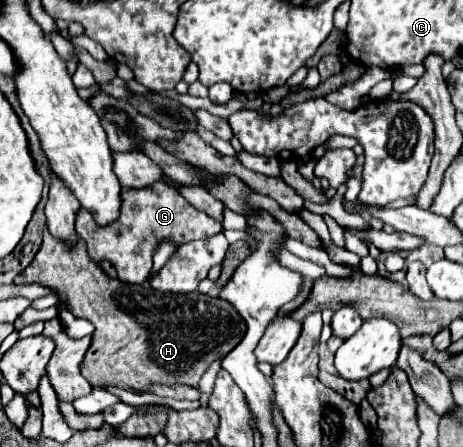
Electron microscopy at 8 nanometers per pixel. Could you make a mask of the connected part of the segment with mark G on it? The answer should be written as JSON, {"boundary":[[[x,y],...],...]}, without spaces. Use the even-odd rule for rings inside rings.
{"boundary":[[[157,181],[155,185],[149,185],[149,189],[123,189],[121,217],[117,217],[113,225],[97,225],[91,213],[79,209],[75,231],[79,237],[87,239],[87,251],[95,263],[107,259],[115,265],[121,281],[143,283],[149,277],[151,257],[161,239],[173,239],[177,245],[183,245],[195,239],[217,235],[223,231],[223,227],[219,221],[187,203],[175,187],[167,185],[165,181]]]}

